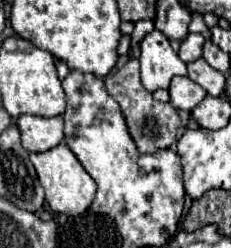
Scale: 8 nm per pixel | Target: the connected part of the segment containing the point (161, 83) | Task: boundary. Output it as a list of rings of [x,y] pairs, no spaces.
[[[154,29],[140,41],[142,85],[148,93],[168,89],[172,77],[176,75],[186,75],[186,63],[172,49],[170,41]]]

